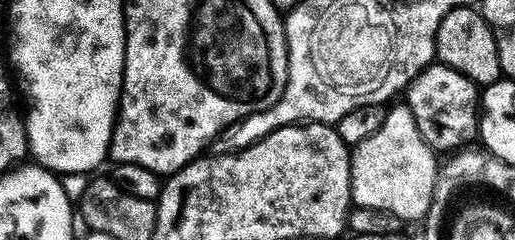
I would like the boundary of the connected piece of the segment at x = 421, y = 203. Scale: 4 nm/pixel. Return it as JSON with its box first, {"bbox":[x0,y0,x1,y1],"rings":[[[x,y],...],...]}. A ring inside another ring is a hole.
{"bbox":[350,106,440,222],"rings":[[[399,106],[390,108],[386,113],[383,125],[374,134],[353,145],[350,157],[350,194],[353,203],[360,208],[384,210],[388,214],[396,214],[404,222],[421,221],[432,202],[433,186],[436,182],[440,163],[435,149],[430,147],[416,126],[416,118],[412,118],[409,108]]]}

